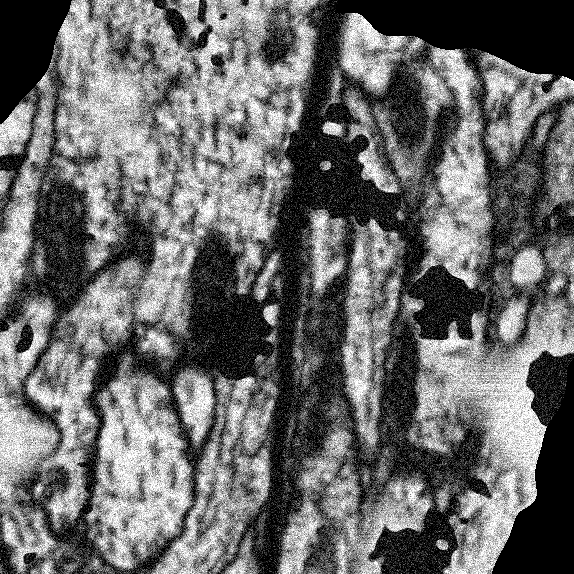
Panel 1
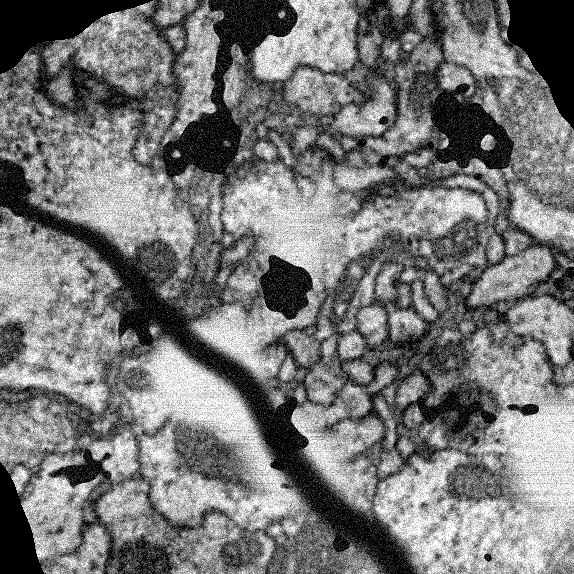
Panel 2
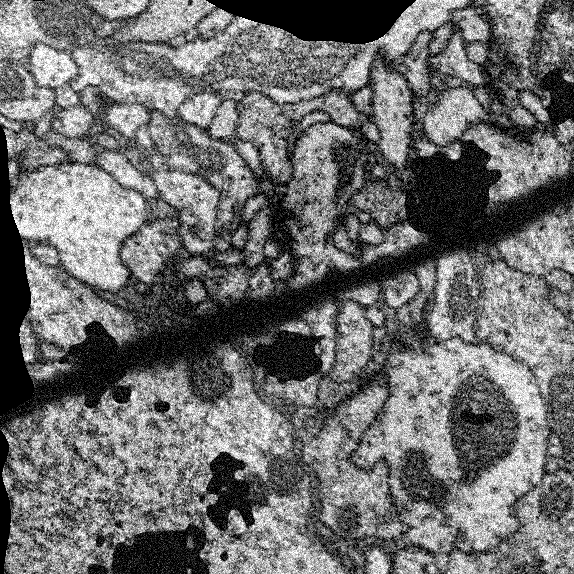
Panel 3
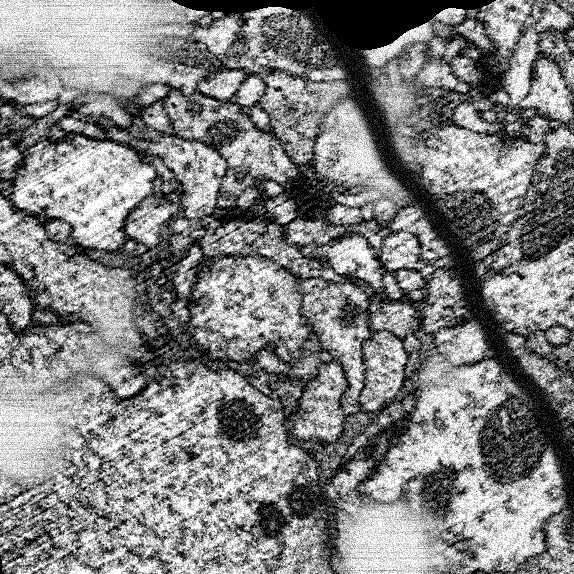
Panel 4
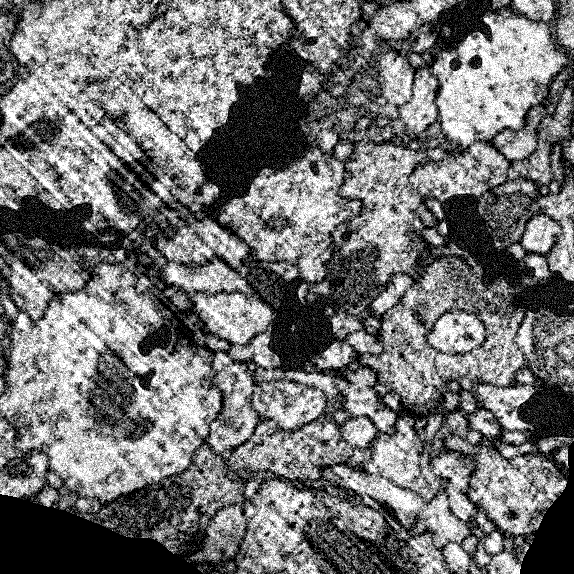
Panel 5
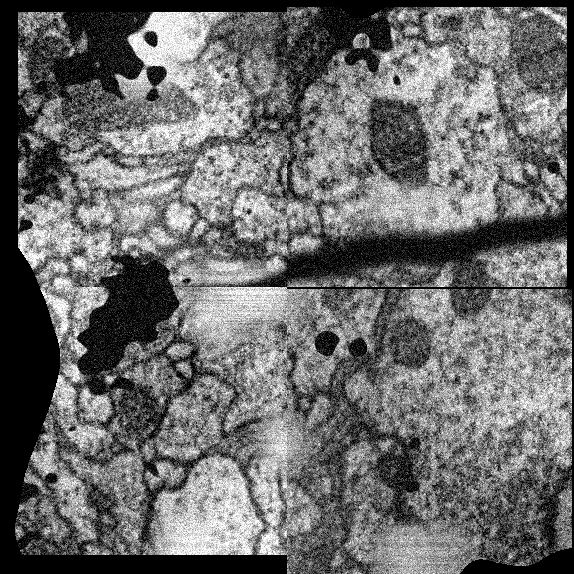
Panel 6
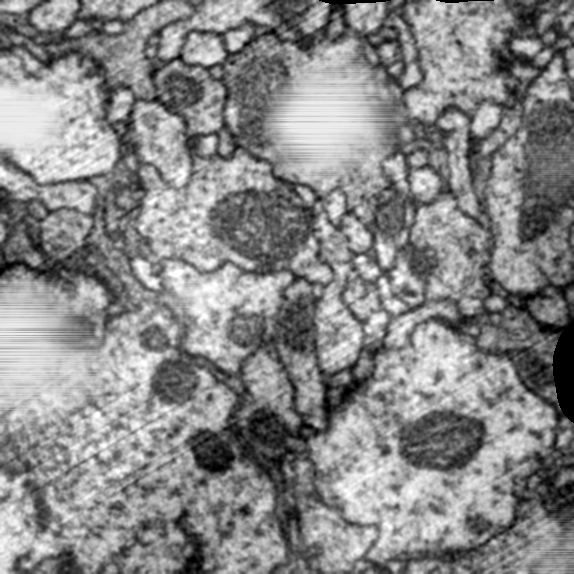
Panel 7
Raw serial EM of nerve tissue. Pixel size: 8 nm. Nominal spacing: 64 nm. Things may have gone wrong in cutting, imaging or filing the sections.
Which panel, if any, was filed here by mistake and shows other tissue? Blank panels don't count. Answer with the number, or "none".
1

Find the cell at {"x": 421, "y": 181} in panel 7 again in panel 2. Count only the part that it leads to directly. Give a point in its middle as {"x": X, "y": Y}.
{"x": 411, "y": 392}

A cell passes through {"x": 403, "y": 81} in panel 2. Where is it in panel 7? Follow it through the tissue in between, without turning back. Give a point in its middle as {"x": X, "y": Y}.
{"x": 190, "y": 91}

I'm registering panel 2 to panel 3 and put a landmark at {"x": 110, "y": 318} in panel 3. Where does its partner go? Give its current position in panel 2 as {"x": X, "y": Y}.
{"x": 234, "y": 75}

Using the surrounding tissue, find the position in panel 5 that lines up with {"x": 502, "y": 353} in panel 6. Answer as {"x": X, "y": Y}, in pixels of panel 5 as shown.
{"x": 141, "y": 109}

